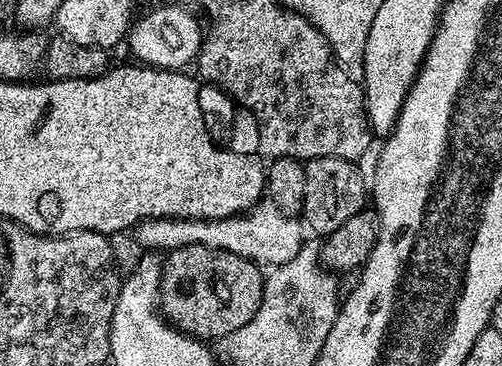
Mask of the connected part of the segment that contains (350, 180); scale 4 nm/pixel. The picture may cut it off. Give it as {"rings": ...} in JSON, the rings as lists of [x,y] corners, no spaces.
{"rings":[[[332,156],[312,158],[305,162],[303,189],[303,224],[313,230],[315,236],[327,237],[341,227],[342,223],[352,221],[364,203],[368,201],[368,183],[355,162]]]}

